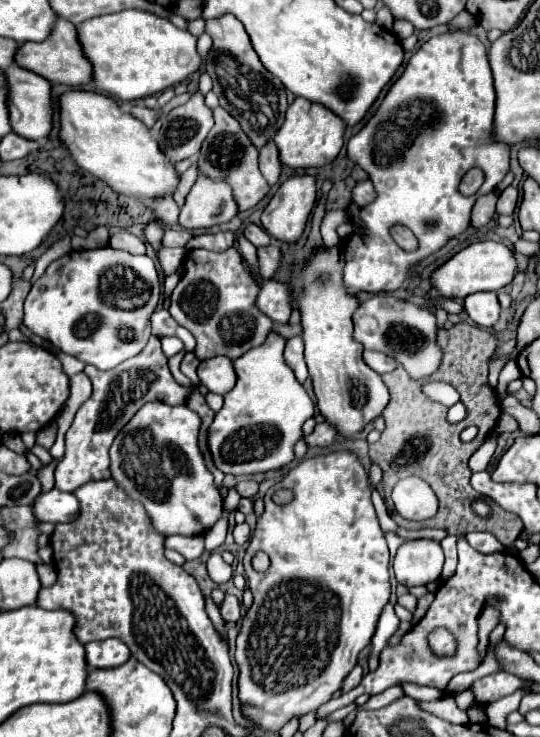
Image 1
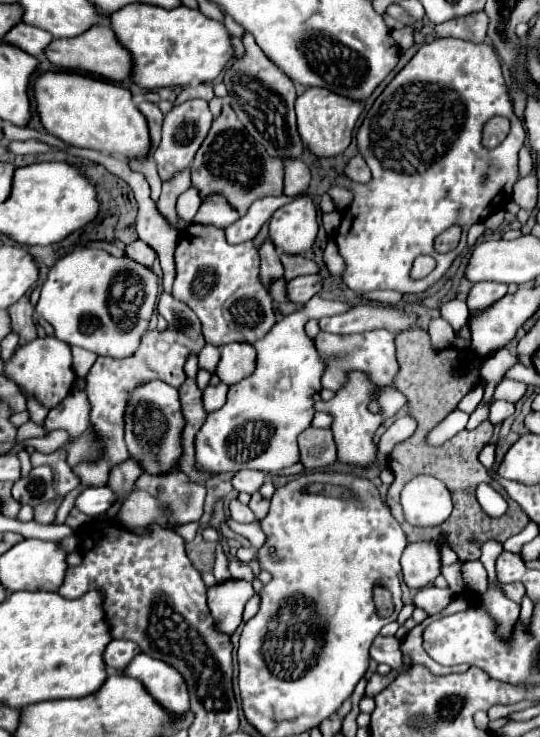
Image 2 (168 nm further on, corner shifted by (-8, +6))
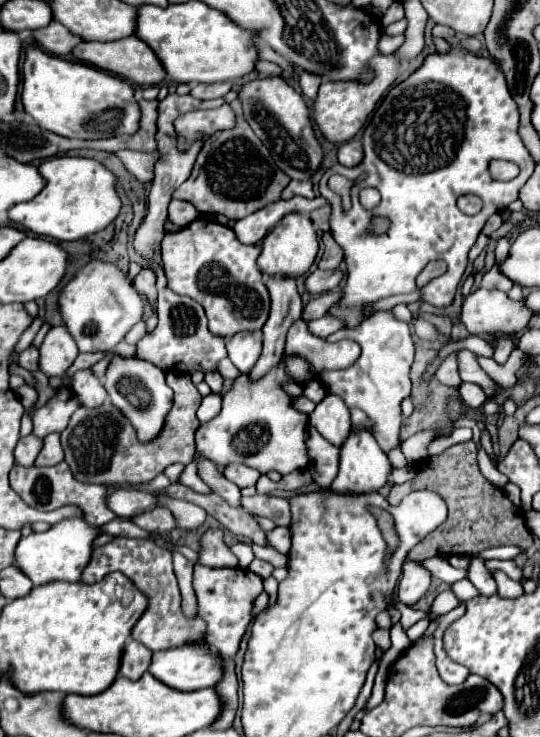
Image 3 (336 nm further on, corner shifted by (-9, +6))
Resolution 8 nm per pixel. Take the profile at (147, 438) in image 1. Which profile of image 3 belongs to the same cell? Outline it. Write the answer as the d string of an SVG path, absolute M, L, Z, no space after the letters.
M114 356L106 368L104 388L114 406L122 410L122 414L132 422L142 442L156 438L164 426L164 418L172 408L172 390L164 382L164 372L140 358L124 358Z

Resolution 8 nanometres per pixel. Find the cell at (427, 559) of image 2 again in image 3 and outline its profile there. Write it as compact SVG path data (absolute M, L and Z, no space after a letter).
M406 560L402 568L402 580L398 584L398 600L406 606L414 606L430 586L430 572L422 566Z

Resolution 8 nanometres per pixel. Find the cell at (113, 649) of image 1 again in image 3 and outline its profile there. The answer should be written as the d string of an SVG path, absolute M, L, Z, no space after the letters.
M130 640L126 644L126 650L122 656L120 674L130 678L130 680L138 680L148 670L150 660L152 660L152 652L146 650L146 646L142 646L142 642Z

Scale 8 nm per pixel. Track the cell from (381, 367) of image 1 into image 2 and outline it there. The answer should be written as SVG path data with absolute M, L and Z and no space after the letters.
M371 330L365 334L353 334L353 336L339 336L329 332L319 332L315 338L317 352L321 354L325 362L325 372L321 376L321 386L327 390L339 390L339 386L345 382L347 370L361 370L369 374L369 380L379 386L393 386L393 376L399 370L397 358L395 358L395 336L387 330Z

